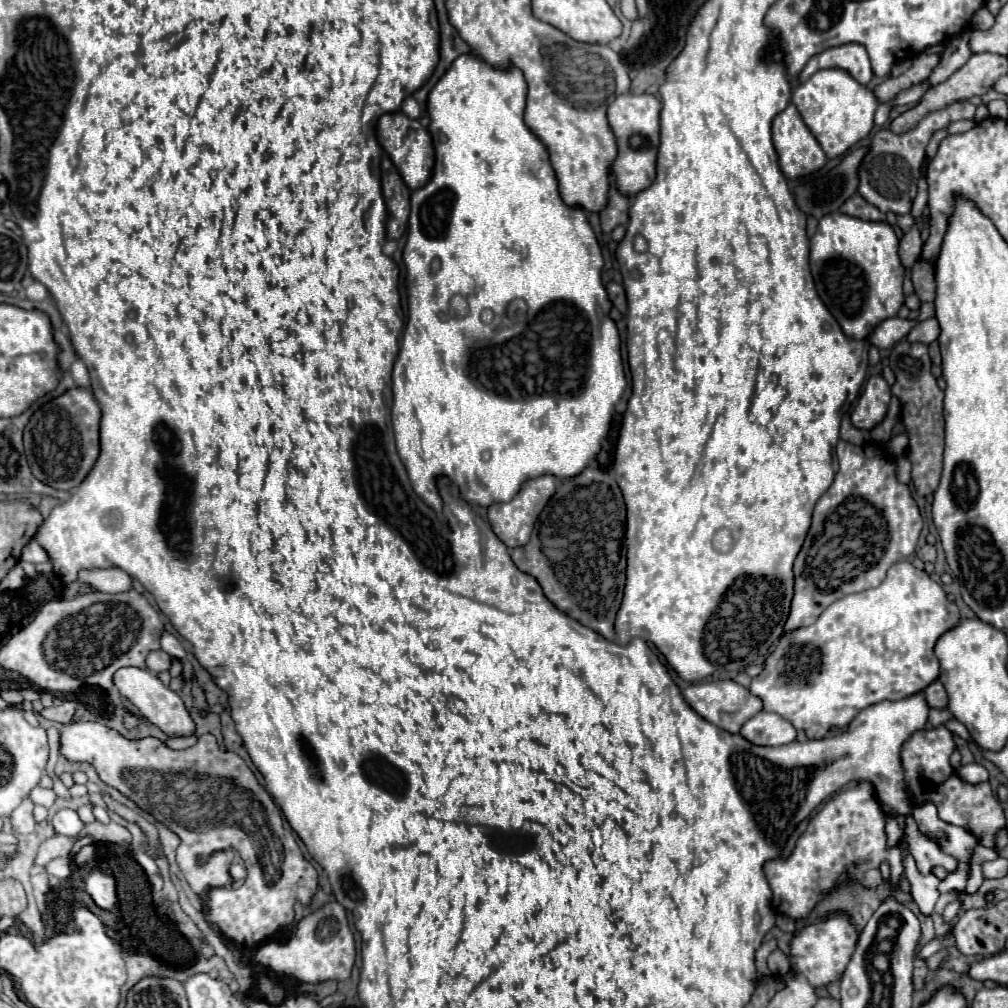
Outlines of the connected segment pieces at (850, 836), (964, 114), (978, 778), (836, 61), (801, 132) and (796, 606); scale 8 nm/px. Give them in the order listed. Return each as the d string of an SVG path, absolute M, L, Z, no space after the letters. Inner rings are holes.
M860 782L854 792L840 792L838 798L828 800L820 814L810 820L808 830L798 838L796 850L788 860L780 858L764 866L770 888L774 892L772 908L778 910L778 914L788 914L794 920L806 916L822 898L822 894L836 884L838 874L844 870L854 874L866 886L876 886L884 882L878 868L882 860L890 862L892 878L888 884L896 888L898 878L904 872L902 848L906 848L904 840L896 848L886 850L884 816L880 804L876 802L874 788L868 782Z
M954 102L938 112L932 112L920 120L920 124L906 134L892 134L890 130L878 130L872 136L870 148L858 168L858 194L874 204L882 212L908 214L916 196L916 184L920 178L920 164L926 156L926 146L932 134L946 128L954 120L974 120L976 106L972 102Z
M974 762L974 764L966 764L966 766L960 766L956 772L958 772L958 776L960 776L962 780L972 782L972 784L988 780L988 770L986 770L982 764L976 764L976 762Z
M844 44L844 46L836 46L836 48L828 48L822 54L816 54L808 60L806 68L798 74L796 82L802 84L806 82L814 72L824 70L824 68L842 68L846 72L850 72L850 76L860 82L860 84L868 84L872 80L872 68L870 68L870 58L864 50L862 44Z
M794 104L774 118L772 140L780 158L780 170L790 180L818 172L826 164L824 150L802 122Z
M840 440L836 446L836 456L840 470L832 486L816 502L812 512L812 526L794 560L794 598L790 604L788 620L784 624L786 630L812 624L830 604L834 604L836 600L848 594L876 588L884 580L888 568L898 560L906 560L916 550L918 544L918 536L922 530L922 518L918 506L910 496L908 486L896 480L894 464L884 458L880 446L878 448L874 444L854 446ZM878 492L882 492L882 520L880 520L880 508L874 506Z

